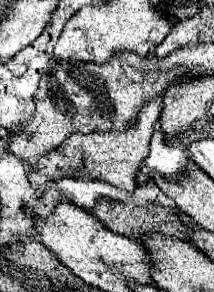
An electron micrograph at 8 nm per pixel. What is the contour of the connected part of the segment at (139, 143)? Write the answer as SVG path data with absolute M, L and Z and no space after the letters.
M161 98L151 100L143 106L135 128L127 132L95 132L95 134L71 134L57 150L39 158L37 168L31 170L31 184L41 190L41 196L47 188L51 176L79 176L81 180L107 180L107 184L115 184L115 188L123 188L127 192L135 192L135 176L139 168L145 164L149 156L149 142L155 130L155 122L159 120Z

